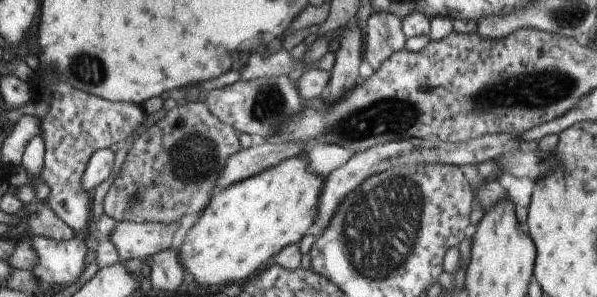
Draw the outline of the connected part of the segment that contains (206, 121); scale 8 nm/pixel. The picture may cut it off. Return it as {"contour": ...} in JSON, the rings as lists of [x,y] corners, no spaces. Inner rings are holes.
{"contour":[[[201,99],[196,102],[178,101],[129,146],[121,167],[111,180],[111,188],[108,188],[107,196],[111,198],[104,196],[103,213],[115,221],[163,224],[179,221],[181,216],[199,213],[208,203],[211,194],[215,192],[214,182],[220,168],[224,167],[224,162],[233,153],[241,149],[237,138],[234,128],[215,118]]]}

